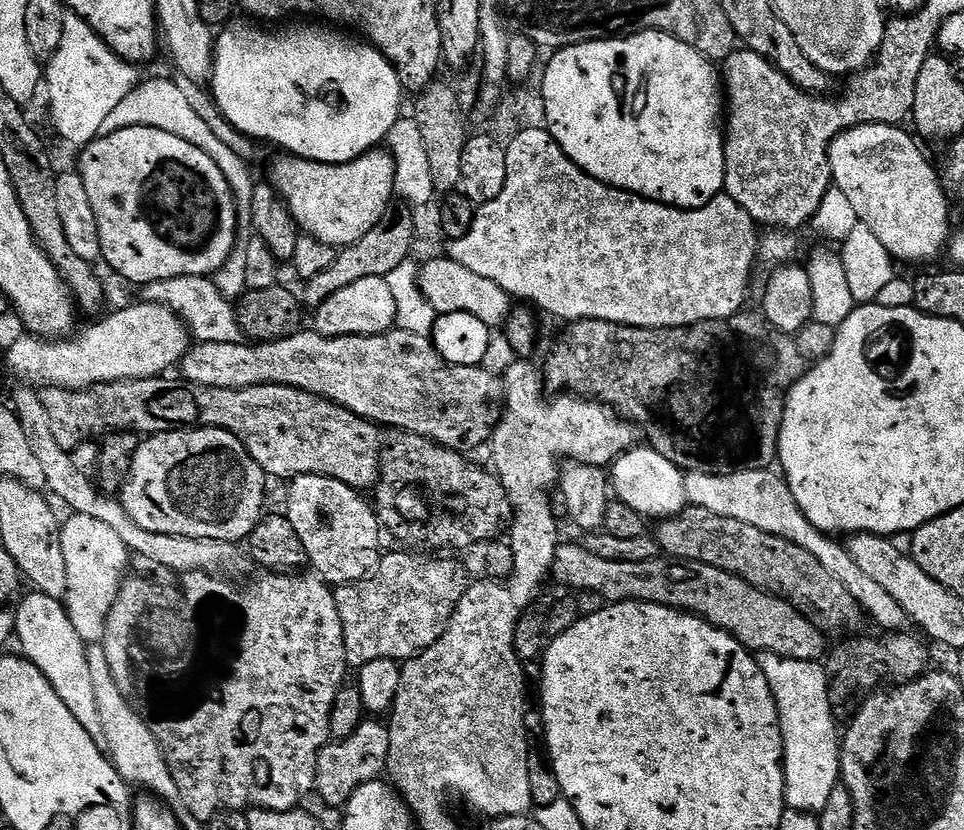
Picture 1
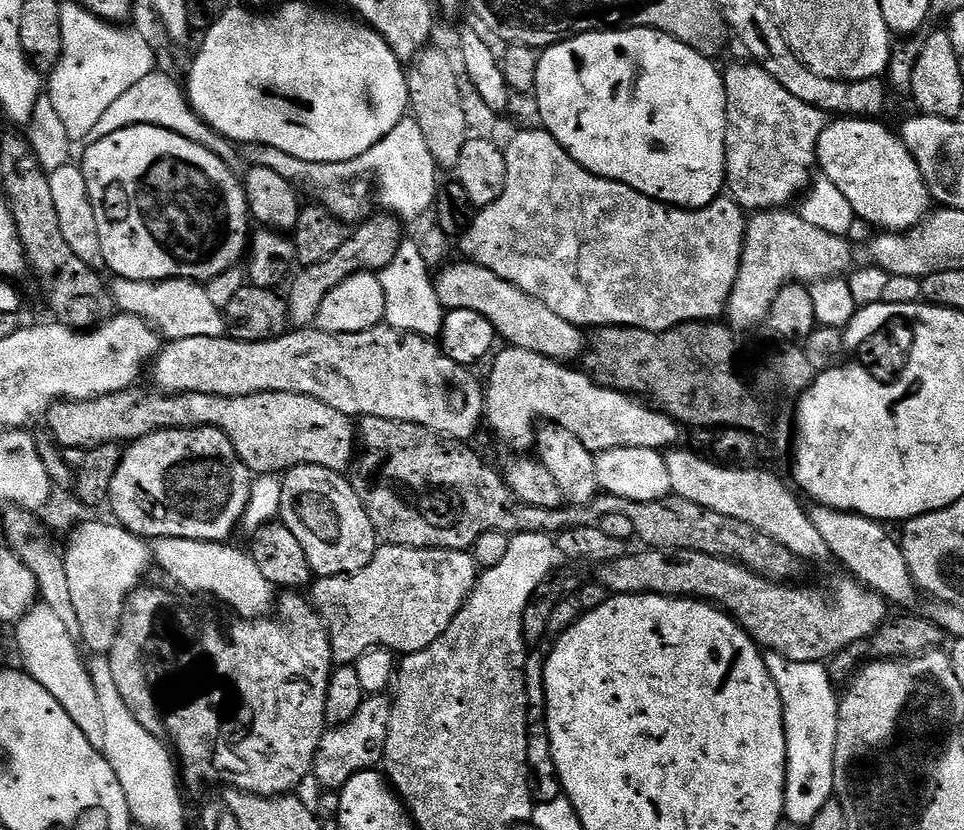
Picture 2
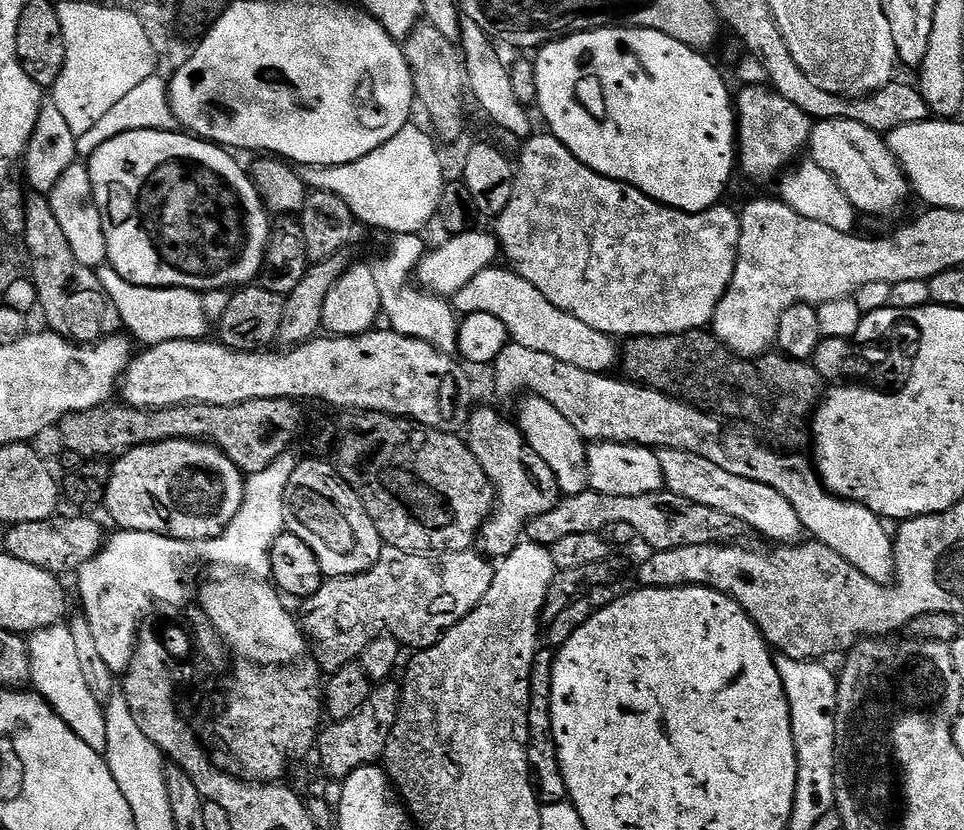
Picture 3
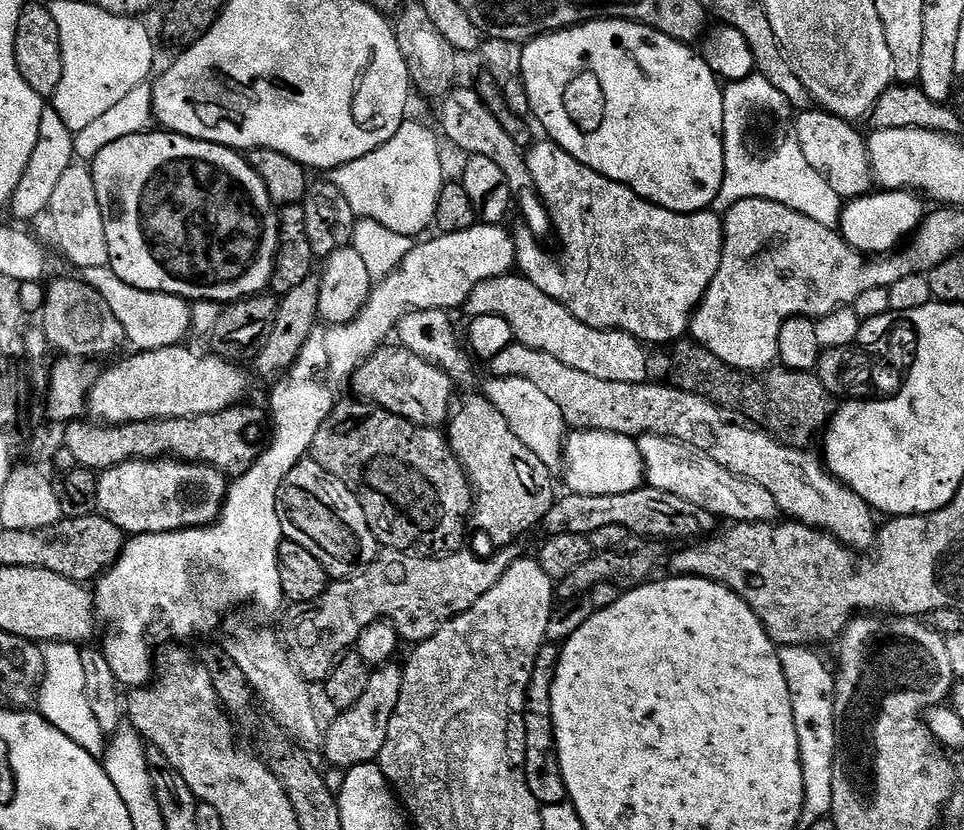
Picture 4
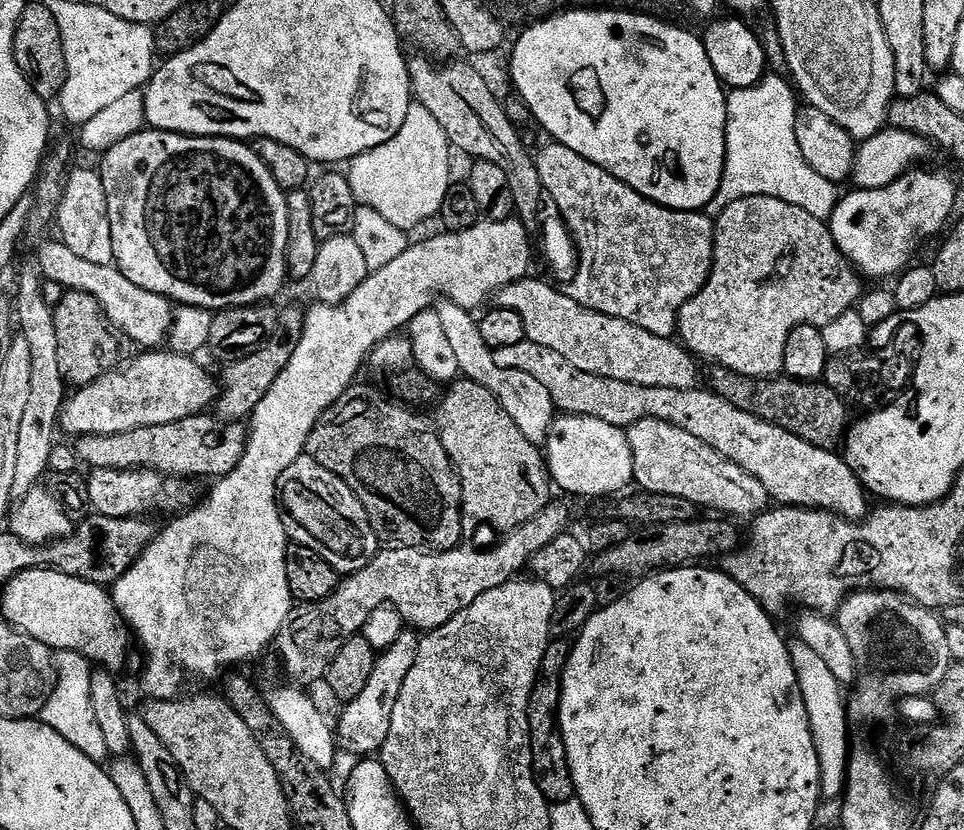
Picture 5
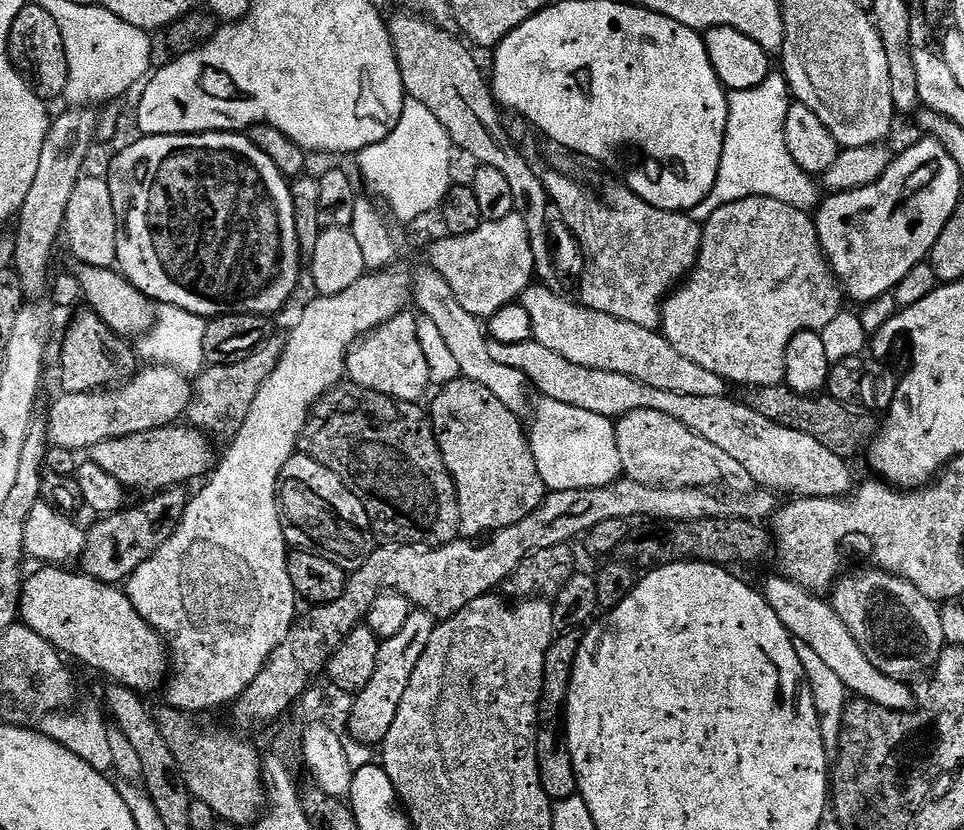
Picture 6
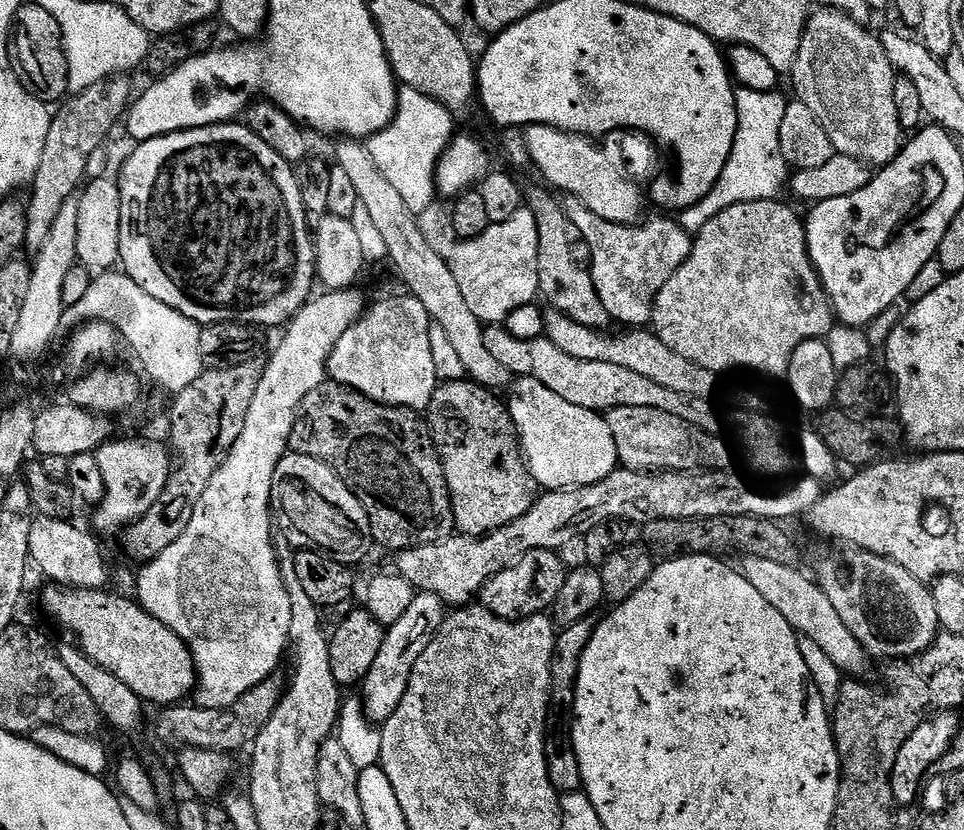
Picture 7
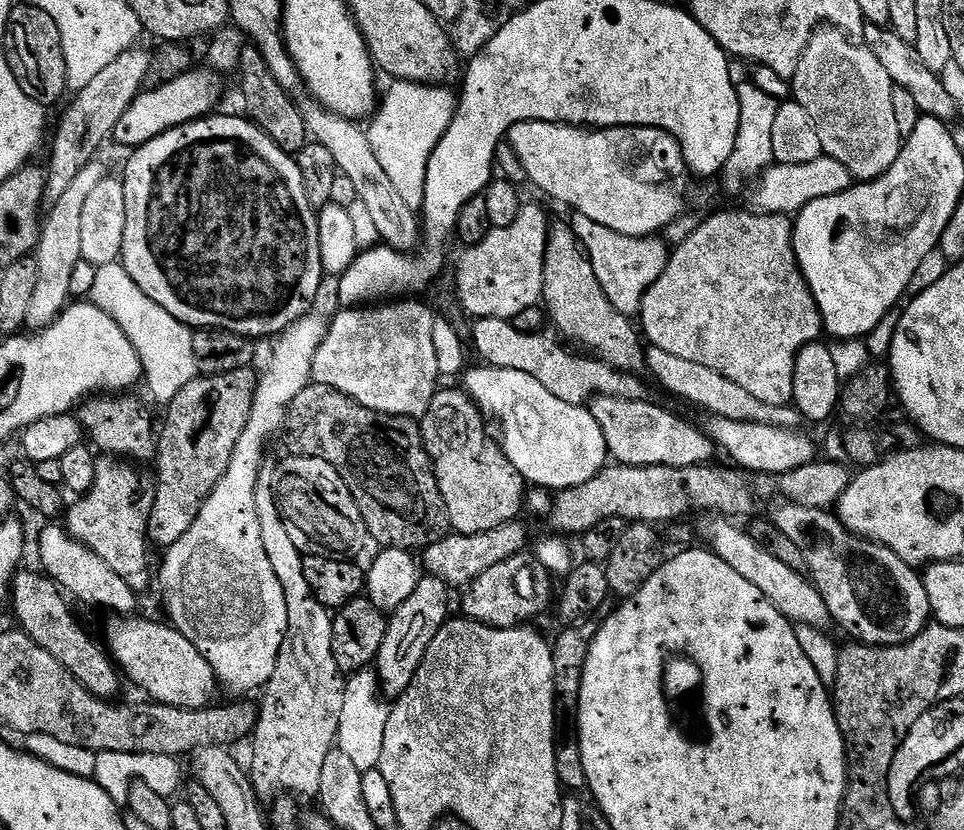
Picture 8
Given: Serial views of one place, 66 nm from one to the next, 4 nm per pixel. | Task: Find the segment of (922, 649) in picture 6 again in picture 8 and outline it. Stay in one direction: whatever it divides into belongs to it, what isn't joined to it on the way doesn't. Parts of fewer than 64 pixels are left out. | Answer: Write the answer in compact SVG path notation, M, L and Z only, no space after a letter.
M783 502L770 513L772 523L786 534L806 554L810 579L822 594L822 602L826 602L826 610L833 621L840 623L844 632L849 632L853 641L861 644L879 644L889 648L891 644L907 644L921 630L928 627L932 620L930 598L926 598L926 586L921 573L913 565L907 564L894 550L885 544L877 544L864 536L854 535L843 524L835 511L826 508L811 508L791 502Z

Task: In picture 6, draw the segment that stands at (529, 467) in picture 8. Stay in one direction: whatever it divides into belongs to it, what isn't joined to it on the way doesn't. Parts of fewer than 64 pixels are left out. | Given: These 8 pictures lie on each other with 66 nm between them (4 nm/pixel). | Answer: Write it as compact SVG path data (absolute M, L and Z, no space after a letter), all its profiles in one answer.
M545 400L535 401L536 417L530 424L530 443L534 462L538 466L538 474L542 474L542 482L548 492L561 492L575 488L601 488L621 479L620 455L618 454L618 438L616 425L609 417L602 414L590 414L590 410L578 410L578 406L566 406L562 402Z

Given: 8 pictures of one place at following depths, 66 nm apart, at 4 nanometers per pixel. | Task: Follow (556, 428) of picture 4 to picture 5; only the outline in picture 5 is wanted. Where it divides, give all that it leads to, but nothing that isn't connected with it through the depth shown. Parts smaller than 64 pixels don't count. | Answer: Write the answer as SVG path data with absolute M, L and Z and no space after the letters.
M444 302L435 311L438 318L442 318L442 327L450 337L450 347L458 357L460 376L478 382L478 386L486 386L486 390L490 390L490 394L498 398L502 410L506 410L506 414L514 418L514 426L518 426L518 430L526 434L528 441L537 446L543 445L558 416L556 403L550 398L550 390L546 390L546 386L542 386L542 382L538 382L534 374L526 374L526 370L506 370L498 366L498 362L494 362L492 357L493 349L482 342L477 317L469 309Z

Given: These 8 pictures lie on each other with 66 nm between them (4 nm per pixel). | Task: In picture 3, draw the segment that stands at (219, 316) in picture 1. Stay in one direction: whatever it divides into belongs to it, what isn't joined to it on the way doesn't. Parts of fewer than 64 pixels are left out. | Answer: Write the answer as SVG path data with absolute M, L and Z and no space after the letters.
M101 266L95 269L95 273L110 302L114 302L121 325L125 329L129 328L127 331L137 341L140 339L141 345L151 346L175 340L203 340L209 335L210 321L202 310L201 293L191 292L189 288L147 288L131 284L110 266Z

